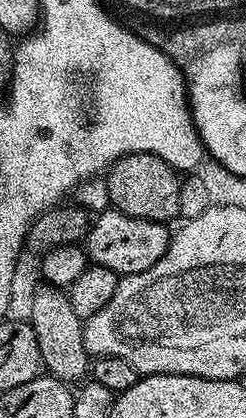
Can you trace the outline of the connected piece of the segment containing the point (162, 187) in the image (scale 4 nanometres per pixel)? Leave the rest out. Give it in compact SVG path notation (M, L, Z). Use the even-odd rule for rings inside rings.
M126 153L123 157L112 163L111 168L105 174L107 180L107 197L112 206L121 210L125 215L133 215L137 219L149 219L150 221L162 221L171 223L171 220L180 216L178 193L181 182L180 174L170 165L152 153Z

